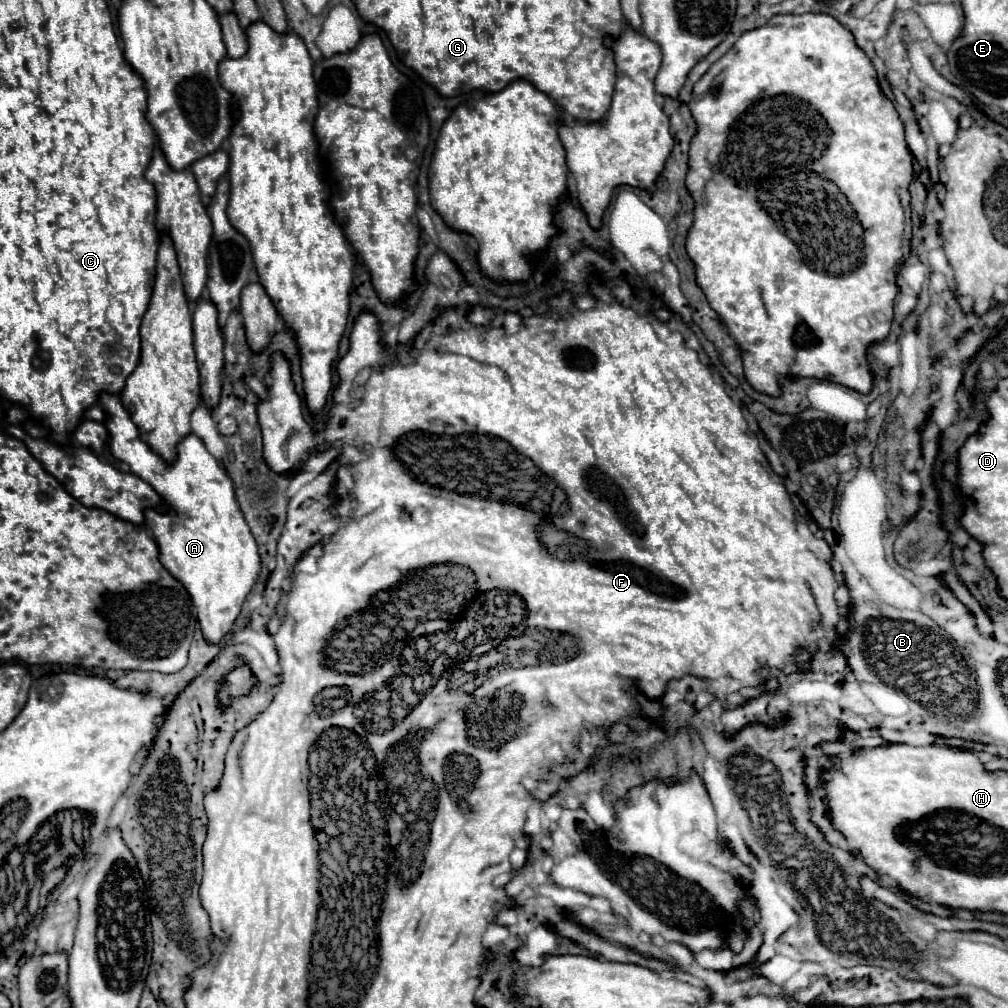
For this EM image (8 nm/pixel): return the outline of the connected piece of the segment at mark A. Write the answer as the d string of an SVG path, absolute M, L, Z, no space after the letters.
M102 394L100 404L108 414L104 424L110 432L112 454L126 462L130 470L146 480L170 506L168 514L146 510L146 528L158 544L158 558L164 568L180 580L192 596L206 642L218 644L232 630L262 570L258 546L238 508L232 480L196 434L188 434L186 440L178 444L178 460L166 464L138 438L138 428L118 396Z

